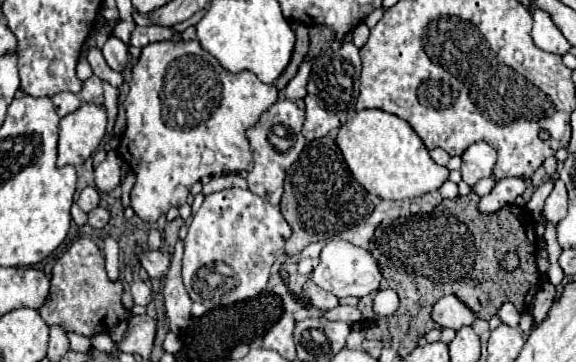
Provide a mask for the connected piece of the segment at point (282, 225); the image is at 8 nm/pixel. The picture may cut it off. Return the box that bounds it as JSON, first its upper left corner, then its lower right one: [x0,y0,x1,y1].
[183,187,291,309]

